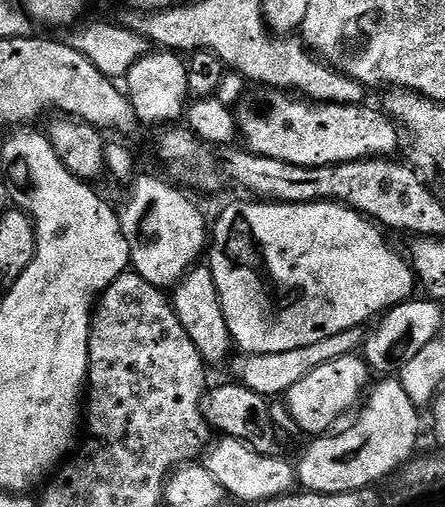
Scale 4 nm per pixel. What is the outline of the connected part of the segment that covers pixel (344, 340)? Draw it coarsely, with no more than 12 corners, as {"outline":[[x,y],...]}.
{"outline":[[366,331],[335,332],[291,352],[234,357],[232,377],[280,399],[303,376],[362,349]]}

